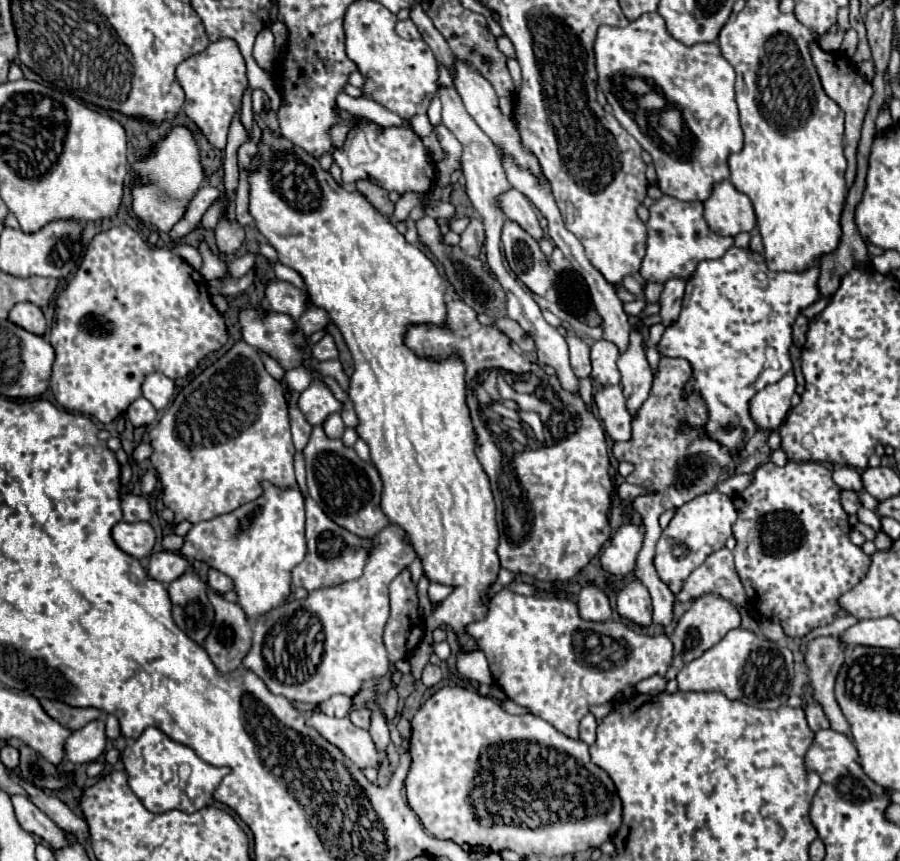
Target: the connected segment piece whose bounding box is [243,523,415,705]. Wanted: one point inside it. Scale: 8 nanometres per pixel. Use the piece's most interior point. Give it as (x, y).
(331, 642)

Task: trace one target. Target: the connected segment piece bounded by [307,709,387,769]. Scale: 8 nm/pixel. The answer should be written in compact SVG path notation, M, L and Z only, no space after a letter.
M315 709L307 719L307 725L317 729L329 743L339 747L343 755L349 757L361 769L377 767L387 757L385 753L375 749L369 731L355 727L349 717L327 717L325 713L319 713L319 709Z

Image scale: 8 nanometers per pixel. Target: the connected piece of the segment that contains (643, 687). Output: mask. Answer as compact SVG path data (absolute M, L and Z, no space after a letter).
M656 674L639 682L635 687L638 693L654 695L663 692L666 685L665 676Z

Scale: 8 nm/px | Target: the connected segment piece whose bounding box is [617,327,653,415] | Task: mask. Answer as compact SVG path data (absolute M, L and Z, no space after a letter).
M637 327L631 329L629 347L619 355L617 367L621 371L621 387L627 399L627 407L631 415L635 415L641 403L647 399L651 391L651 381L653 381L653 371L645 357L643 335Z

